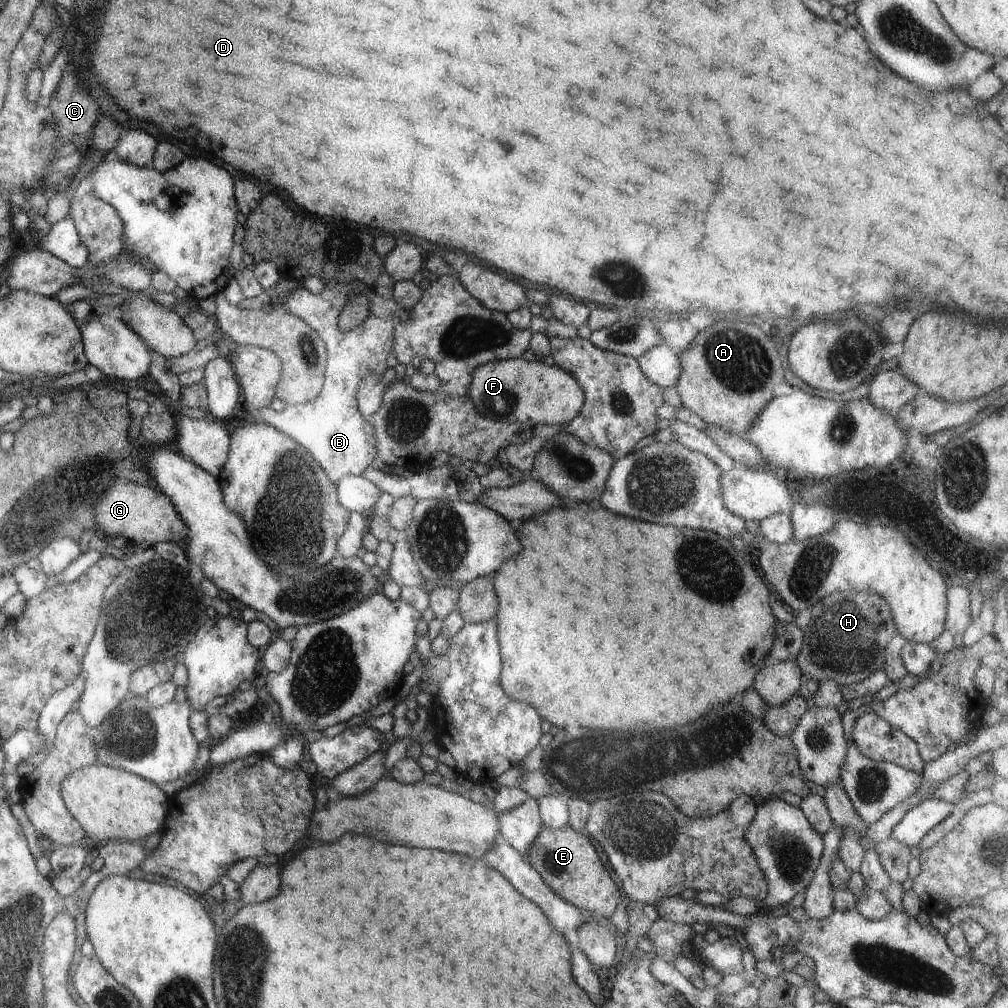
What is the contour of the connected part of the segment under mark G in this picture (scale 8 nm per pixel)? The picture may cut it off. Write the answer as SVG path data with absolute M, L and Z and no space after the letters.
M115 480L107 484L107 492L103 492L93 504L93 530L97 537L123 538L127 543L154 546L161 542L184 544L185 524L179 520L177 512L169 504L169 500L157 492L154 486L146 486L130 480Z

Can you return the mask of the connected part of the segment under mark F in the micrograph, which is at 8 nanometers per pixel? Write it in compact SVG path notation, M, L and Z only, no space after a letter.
M519 357L480 364L473 369L466 395L474 409L485 418L505 423L523 423L530 427L537 425L558 425L569 422L583 404L583 393L571 373L562 368L547 366L542 360L526 361Z

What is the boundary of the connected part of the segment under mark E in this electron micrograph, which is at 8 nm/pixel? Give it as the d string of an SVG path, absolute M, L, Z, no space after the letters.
M541 824L525 852L525 860L561 900L589 914L601 915L609 920L615 906L620 902L621 892L601 865L589 839L567 825L554 829Z

